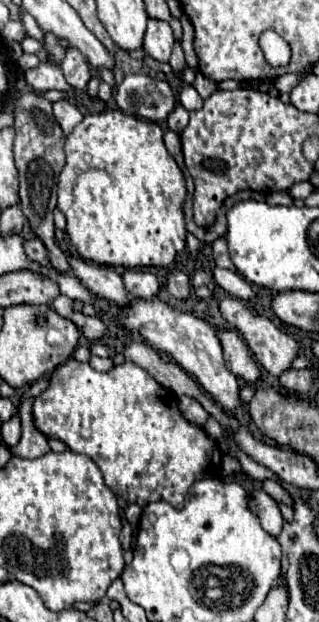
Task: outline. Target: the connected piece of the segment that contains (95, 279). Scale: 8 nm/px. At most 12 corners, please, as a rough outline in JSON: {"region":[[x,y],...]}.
{"region":[[66,259],[72,275],[114,305],[130,295],[112,267]]}

